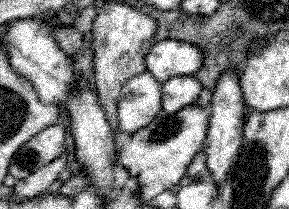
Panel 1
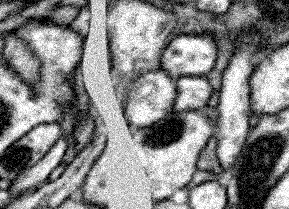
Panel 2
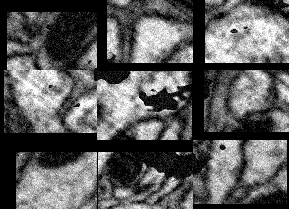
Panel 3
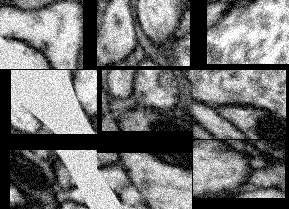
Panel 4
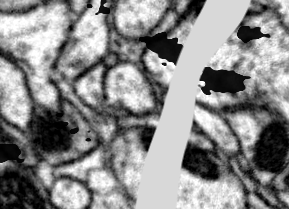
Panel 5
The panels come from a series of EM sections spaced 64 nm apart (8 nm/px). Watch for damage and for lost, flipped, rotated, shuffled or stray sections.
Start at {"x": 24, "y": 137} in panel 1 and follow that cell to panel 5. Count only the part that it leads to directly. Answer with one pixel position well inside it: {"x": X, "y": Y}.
{"x": 245, "y": 59}

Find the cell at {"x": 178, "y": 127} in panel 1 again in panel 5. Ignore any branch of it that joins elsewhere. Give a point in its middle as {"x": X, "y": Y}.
{"x": 196, "y": 189}

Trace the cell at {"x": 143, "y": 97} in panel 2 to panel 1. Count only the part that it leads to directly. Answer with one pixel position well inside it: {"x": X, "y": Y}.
{"x": 138, "y": 104}

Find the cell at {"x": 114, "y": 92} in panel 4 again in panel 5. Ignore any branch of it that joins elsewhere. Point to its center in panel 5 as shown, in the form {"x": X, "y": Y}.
{"x": 89, "y": 88}

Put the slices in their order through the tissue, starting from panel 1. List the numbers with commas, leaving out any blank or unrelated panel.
1, 2, 3, 4, 5

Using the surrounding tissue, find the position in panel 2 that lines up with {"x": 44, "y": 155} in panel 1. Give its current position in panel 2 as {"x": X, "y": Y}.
{"x": 33, "y": 157}

